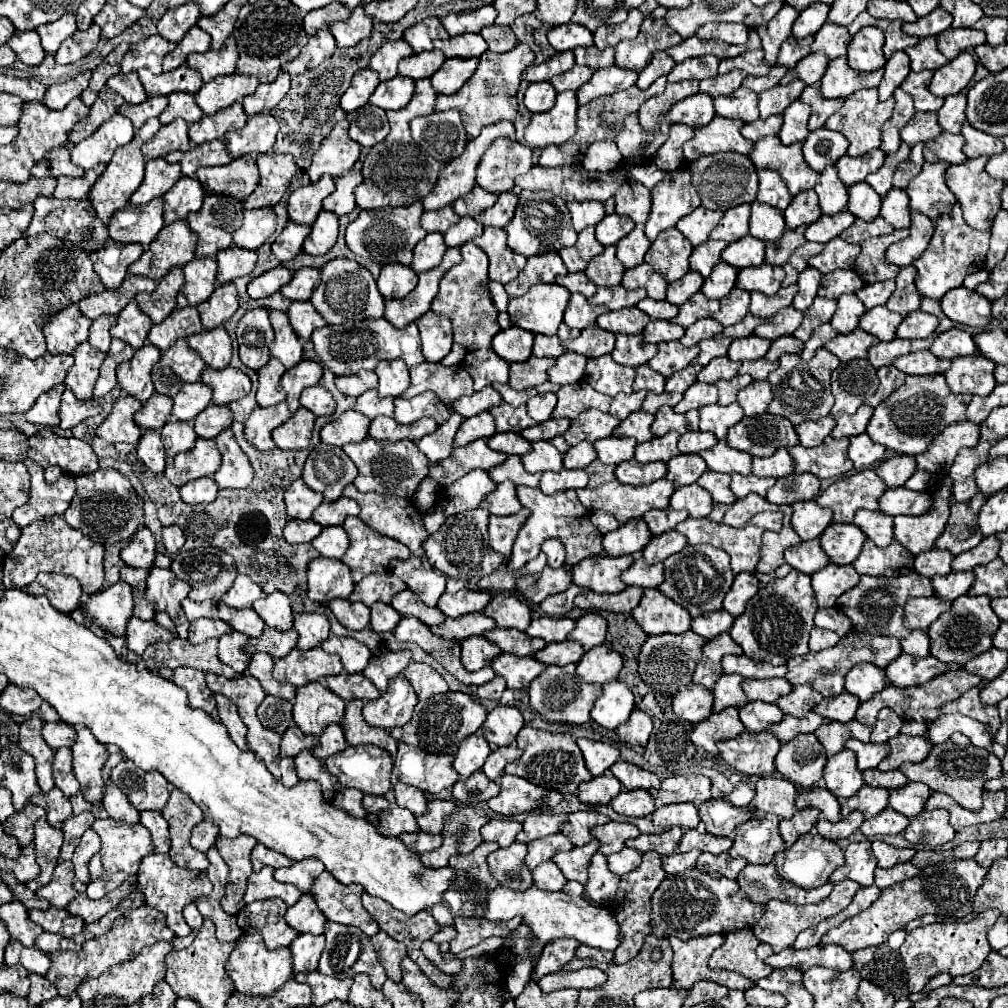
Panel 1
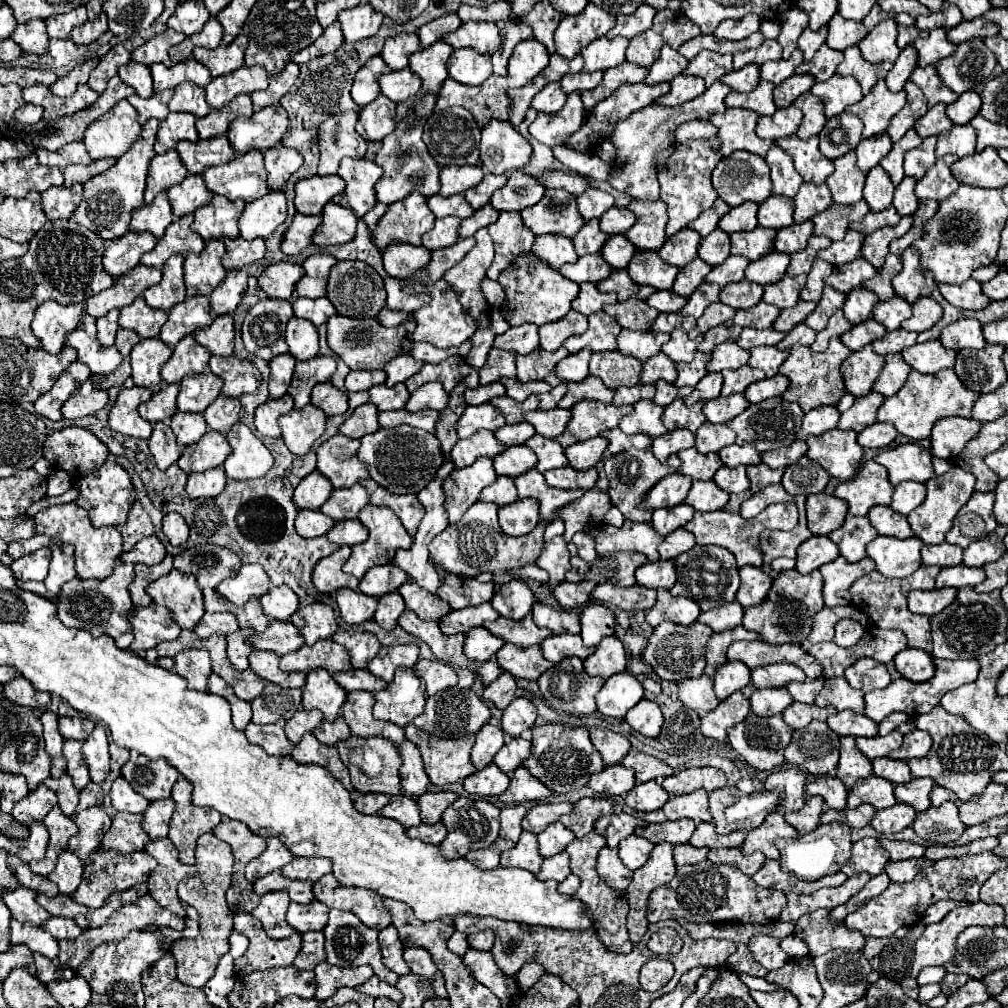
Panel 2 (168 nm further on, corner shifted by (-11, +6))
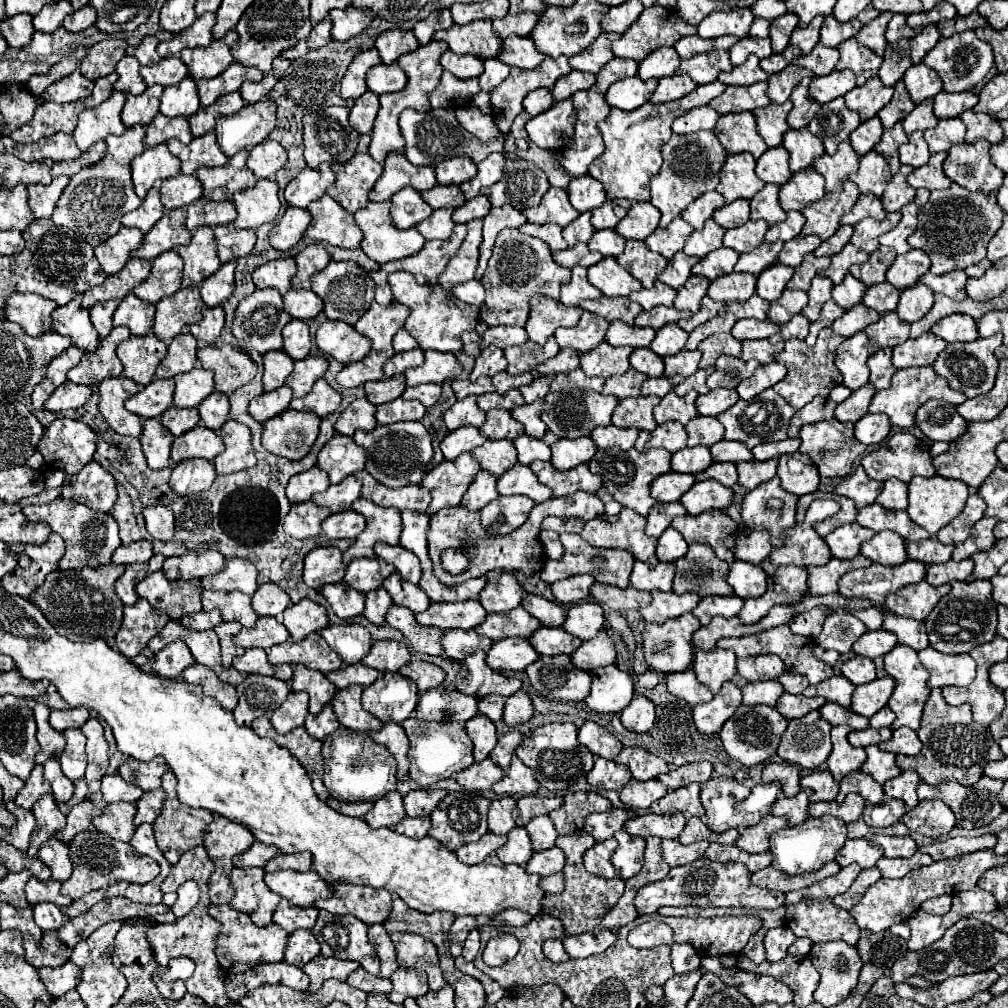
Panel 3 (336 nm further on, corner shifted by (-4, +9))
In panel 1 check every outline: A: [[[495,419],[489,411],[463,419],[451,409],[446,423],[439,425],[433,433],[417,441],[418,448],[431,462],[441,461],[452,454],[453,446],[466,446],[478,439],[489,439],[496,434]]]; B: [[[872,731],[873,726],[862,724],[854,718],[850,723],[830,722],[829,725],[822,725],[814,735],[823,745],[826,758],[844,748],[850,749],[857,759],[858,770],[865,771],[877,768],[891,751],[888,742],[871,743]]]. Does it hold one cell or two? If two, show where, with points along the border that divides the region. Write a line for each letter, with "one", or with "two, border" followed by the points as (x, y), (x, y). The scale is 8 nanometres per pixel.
A: two, border (463, 419), (455, 431), (453, 438), (455, 445)
B: two, border (870, 742), (864, 742), (858, 738), (851, 737), (844, 743), (845, 747)

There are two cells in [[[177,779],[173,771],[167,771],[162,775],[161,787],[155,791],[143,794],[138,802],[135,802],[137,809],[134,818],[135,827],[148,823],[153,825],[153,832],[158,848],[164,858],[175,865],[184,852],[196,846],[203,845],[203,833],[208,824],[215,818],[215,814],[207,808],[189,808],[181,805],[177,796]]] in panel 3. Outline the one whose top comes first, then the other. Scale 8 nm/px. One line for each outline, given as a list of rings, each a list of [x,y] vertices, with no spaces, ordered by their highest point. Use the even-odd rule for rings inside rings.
[[[167,771],[162,775],[161,787],[166,798],[160,816],[153,822],[153,832],[158,848],[160,848],[164,858],[172,865],[178,862],[184,852],[203,845],[204,830],[215,818],[215,814],[207,808],[194,809],[181,805],[177,796],[177,785],[176,775],[174,775],[173,771]]]
[[[162,787],[143,794],[138,802],[135,802],[137,809],[134,818],[135,827],[144,823],[153,825],[153,822],[158,819],[158,816],[160,816],[162,812],[165,798],[166,796]]]

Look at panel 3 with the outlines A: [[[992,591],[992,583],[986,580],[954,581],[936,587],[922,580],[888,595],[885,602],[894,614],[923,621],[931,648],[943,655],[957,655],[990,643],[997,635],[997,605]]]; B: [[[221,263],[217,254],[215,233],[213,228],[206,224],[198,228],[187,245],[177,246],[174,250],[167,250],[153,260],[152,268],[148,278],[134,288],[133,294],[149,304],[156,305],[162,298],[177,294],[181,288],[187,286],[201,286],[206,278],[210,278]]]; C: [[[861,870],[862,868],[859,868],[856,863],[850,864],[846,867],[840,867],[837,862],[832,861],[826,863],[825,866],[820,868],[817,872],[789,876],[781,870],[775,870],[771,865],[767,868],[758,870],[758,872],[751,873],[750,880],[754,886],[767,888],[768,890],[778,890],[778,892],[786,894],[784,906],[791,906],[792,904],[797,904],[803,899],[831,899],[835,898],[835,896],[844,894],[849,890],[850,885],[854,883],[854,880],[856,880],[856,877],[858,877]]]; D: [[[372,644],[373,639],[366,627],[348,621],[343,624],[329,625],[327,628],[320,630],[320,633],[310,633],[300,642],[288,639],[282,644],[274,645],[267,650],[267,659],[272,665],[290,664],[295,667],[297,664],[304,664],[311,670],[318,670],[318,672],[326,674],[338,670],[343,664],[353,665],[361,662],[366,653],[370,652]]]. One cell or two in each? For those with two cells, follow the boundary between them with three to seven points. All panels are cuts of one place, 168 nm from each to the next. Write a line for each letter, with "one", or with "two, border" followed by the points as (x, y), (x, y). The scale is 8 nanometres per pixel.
A: two, border (951, 583), (950, 589), (935, 604), (924, 620)
B: two, border (176, 249), (175, 251), (182, 261), (181, 287)
C: two, border (841, 867), (834, 875), (807, 887), (789, 891), (786, 894)
D: two, border (320, 633), (325, 643), (343, 663)

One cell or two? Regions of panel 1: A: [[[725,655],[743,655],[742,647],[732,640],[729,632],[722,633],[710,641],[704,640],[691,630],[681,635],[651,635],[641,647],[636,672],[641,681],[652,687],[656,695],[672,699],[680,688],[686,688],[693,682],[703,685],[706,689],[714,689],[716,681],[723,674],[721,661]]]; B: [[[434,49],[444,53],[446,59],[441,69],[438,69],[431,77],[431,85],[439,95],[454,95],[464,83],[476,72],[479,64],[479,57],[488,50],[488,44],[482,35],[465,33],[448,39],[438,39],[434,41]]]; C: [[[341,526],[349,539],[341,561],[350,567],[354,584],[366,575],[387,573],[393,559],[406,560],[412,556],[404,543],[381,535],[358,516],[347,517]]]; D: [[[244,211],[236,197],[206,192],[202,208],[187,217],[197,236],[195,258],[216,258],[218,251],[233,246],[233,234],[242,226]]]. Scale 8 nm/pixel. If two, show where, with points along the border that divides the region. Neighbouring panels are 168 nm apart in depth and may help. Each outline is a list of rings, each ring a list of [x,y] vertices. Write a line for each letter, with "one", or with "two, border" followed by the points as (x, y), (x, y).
A: two, border (707, 641), (701, 648), (701, 654), (695, 664), (692, 673), (693, 681)
B: two, border (446, 58), (452, 56), (476, 56), (478, 58)
C: one
D: one

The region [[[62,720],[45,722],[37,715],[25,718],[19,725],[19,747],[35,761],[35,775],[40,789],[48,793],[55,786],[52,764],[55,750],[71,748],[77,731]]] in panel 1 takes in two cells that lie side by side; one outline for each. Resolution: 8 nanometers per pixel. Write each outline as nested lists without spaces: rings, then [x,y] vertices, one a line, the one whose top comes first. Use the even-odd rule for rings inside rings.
[[[37,715],[25,718],[19,725],[19,747],[35,761],[35,775],[40,789],[48,793],[55,786],[52,764],[55,750],[41,735],[45,721]]]
[[[62,720],[45,722],[41,729],[41,735],[51,749],[71,748],[77,736],[77,731],[74,728],[73,725],[68,725]]]

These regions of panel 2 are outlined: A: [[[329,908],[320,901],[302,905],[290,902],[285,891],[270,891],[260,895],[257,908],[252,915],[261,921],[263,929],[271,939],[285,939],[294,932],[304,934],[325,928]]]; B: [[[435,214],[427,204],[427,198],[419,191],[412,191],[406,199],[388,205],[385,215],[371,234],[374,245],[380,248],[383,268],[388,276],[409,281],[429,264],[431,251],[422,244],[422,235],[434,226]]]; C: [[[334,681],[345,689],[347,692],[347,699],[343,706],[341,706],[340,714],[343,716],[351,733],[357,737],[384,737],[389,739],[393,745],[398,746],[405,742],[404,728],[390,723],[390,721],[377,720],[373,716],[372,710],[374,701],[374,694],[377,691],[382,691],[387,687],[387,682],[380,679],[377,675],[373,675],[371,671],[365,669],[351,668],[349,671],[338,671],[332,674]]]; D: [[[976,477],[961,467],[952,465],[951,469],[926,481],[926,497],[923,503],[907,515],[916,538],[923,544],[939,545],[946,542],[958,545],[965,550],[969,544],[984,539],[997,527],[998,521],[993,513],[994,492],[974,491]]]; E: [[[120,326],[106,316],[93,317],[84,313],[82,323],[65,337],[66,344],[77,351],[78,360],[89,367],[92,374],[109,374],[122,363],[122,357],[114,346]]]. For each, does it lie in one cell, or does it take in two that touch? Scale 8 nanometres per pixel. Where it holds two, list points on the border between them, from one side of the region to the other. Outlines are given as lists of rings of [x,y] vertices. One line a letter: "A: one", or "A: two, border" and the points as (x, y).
A: two, border (290, 902), (285, 914), (285, 920), (294, 931)
B: two, border (421, 244), (413, 245), (408, 242), (394, 241), (381, 249)
C: two, border (347, 692), (362, 689), (374, 693)
D: two, border (974, 491), (956, 513), (951, 527), (944, 538), (945, 541)
E: two, border (96, 318), (96, 338), (105, 346), (113, 346)

